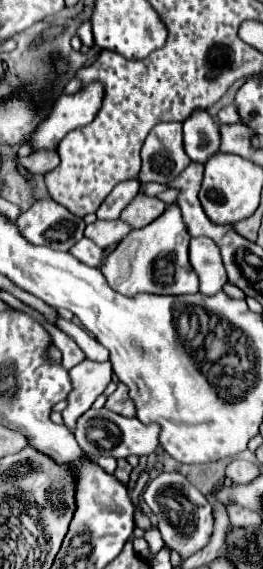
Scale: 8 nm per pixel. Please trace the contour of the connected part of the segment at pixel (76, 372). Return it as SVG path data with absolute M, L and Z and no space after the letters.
M85 360L77 364L75 368L71 368L69 376L71 376L73 390L69 392L67 408L61 414L63 414L63 422L69 428L69 432L75 432L77 418L91 408L95 398L103 394L103 390L111 382L111 376L113 376L111 362Z

